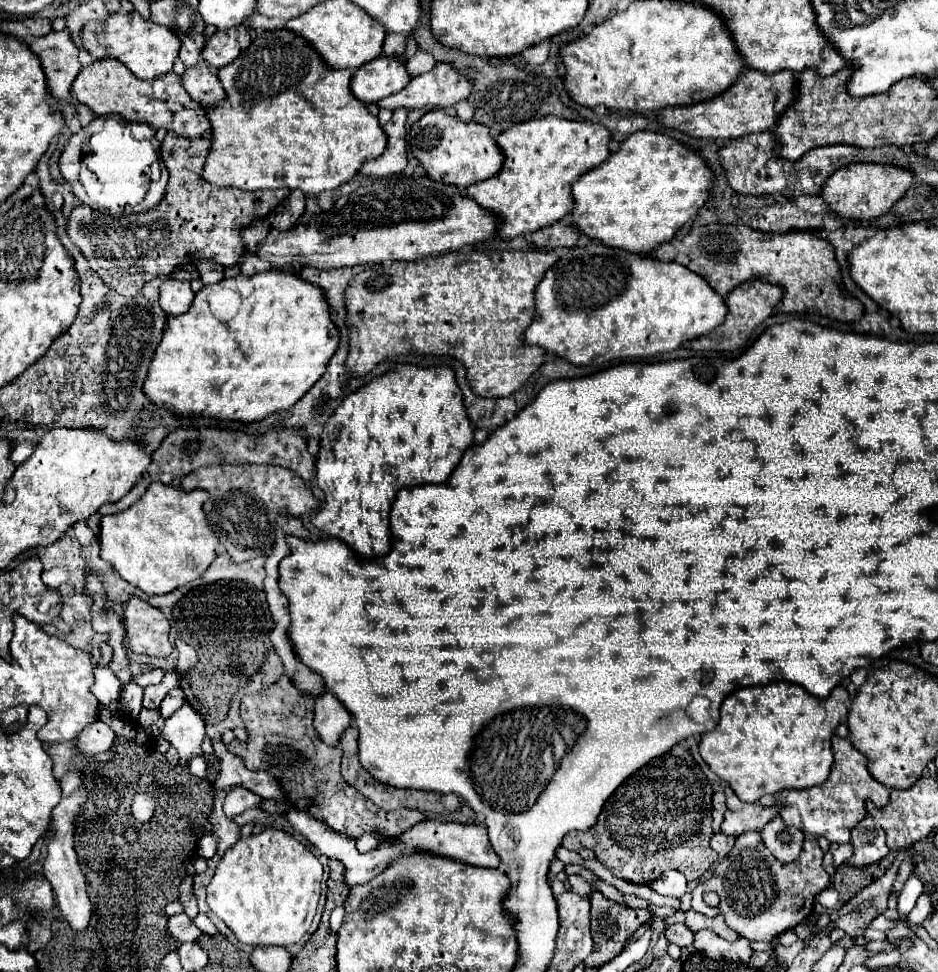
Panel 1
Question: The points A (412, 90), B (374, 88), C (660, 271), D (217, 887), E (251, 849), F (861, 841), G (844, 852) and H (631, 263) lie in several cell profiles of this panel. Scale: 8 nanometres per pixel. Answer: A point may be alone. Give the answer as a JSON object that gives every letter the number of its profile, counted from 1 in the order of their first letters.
{"A":1,"B":2,"C":3,"D":4,"E":4,"F":5,"G":6,"H":3}

